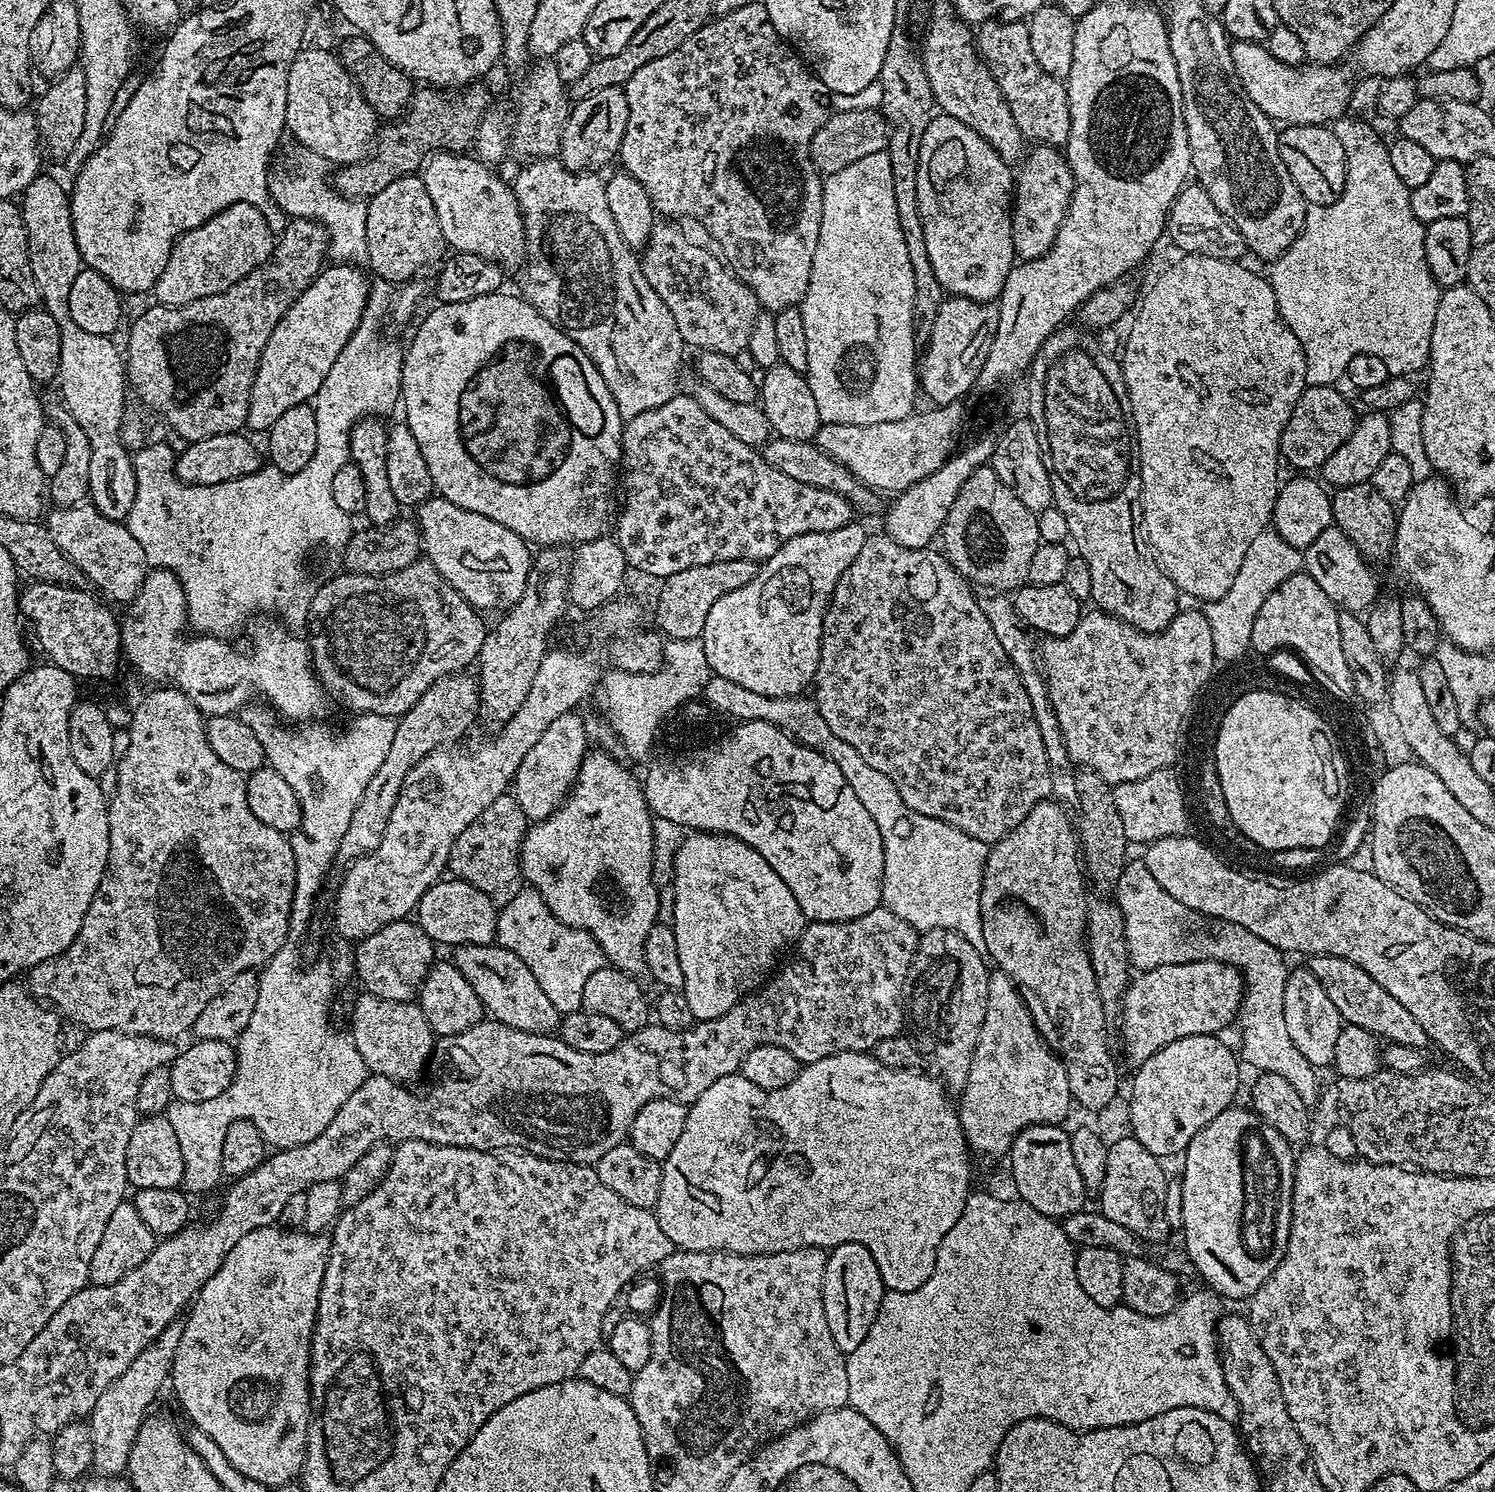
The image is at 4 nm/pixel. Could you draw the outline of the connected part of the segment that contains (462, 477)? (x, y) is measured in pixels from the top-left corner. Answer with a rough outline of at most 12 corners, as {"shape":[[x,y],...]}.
{"shape":[[523,295],[437,303],[402,420],[445,500],[605,535],[625,421]]}

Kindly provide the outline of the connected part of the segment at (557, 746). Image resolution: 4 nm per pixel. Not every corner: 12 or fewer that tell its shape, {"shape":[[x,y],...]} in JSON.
{"shape":[[579,711],[554,718],[510,788],[529,822],[568,796],[590,751]]}

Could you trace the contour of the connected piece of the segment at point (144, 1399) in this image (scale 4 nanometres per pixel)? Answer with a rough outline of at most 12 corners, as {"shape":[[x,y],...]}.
{"shape":[[183,1323],[118,1374],[87,1417],[92,1468],[119,1476],[169,1383]]}

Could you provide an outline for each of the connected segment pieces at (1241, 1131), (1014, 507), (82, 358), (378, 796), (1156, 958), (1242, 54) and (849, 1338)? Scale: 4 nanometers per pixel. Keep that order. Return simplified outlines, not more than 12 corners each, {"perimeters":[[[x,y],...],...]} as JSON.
{"perimeters":[[[1222,1110],[1182,1154],[1182,1247],[1221,1298],[1247,1301],[1275,1261],[1237,1240],[1243,1142]],[[990,466],[962,482],[944,556],[977,589],[1028,583],[1036,513]],[[41,174],[19,201],[30,270],[58,323],[62,402],[90,441],[90,503],[127,521],[123,353],[70,317],[72,198]],[[438,678],[396,720],[336,851],[370,854],[406,774],[459,741],[480,711],[480,682]],[[1140,858],[1114,885],[1133,969],[1239,968],[1243,1063],[1320,1100],[1282,1002],[1285,953],[1188,908]],[[1231,45],[1244,95],[1274,122],[1327,125],[1347,113],[1345,65],[1291,65]],[[866,1246],[828,1252],[822,1306],[840,1352],[858,1350],[884,1304]]]}

